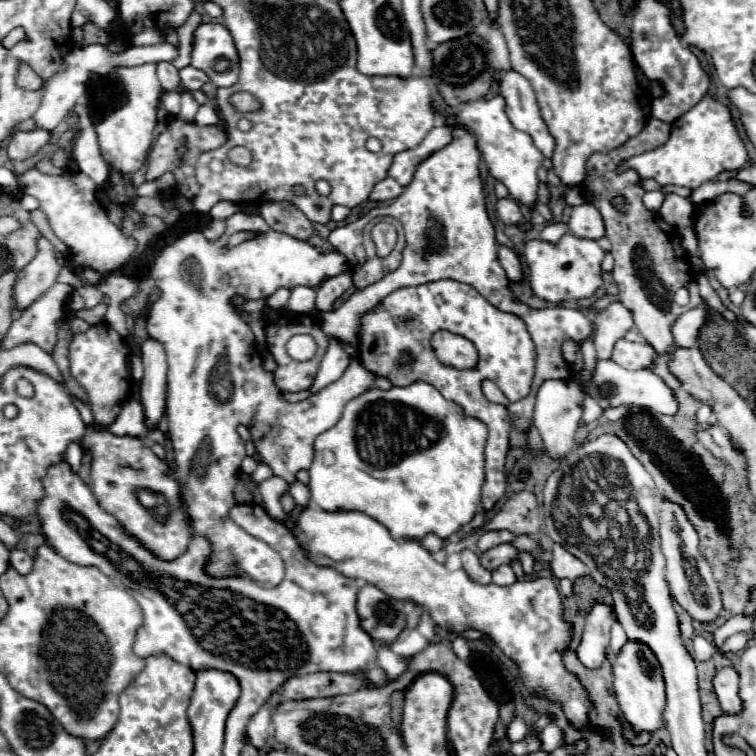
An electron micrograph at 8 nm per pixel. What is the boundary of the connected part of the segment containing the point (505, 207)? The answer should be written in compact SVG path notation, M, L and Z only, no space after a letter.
M507 197L507 199L499 199L497 201L497 217L505 223L505 225L517 225L523 217L521 207L515 199Z

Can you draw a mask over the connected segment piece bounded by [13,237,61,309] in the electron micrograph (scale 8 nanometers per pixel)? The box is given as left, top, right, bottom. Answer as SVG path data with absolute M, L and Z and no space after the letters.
M39 237L37 255L17 273L17 281L13 285L13 301L15 309L29 307L41 293L45 293L55 281L61 269L61 261L57 259L53 245Z

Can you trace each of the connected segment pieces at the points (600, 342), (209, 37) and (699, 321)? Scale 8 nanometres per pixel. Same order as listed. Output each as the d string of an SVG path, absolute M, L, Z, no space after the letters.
M611 303L603 311L599 311L593 319L593 345L597 349L599 359L611 359L613 345L617 339L625 337L625 333L633 327L633 317L629 309L621 303Z
M201 23L195 31L193 61L195 69L205 71L217 87L229 87L239 77L239 57L227 27Z
M695 307L683 313L675 323L673 323L673 343L675 347L695 347L695 339L699 337L699 331L703 329L707 321L707 307Z

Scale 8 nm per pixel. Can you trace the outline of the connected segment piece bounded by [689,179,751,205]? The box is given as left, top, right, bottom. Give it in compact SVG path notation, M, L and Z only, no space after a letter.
M727 179L727 181L709 181L709 183L705 183L705 185L697 187L697 189L693 189L689 201L691 201L693 205L701 205L701 203L711 201L713 197L717 197L717 195L721 195L721 193L725 193L725 191L733 191L733 193L743 195L743 193L749 191L749 189L751 189L751 187L749 187L747 183L741 183L741 181L729 181L729 179Z

